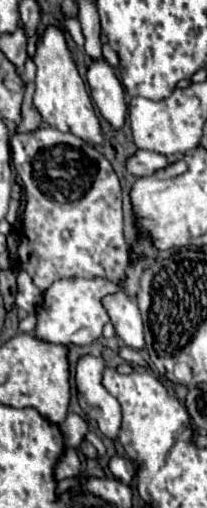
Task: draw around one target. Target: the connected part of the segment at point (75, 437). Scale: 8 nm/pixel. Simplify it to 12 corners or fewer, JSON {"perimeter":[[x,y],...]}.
{"perimeter":[[69,413],[61,423],[65,445],[79,447],[87,435],[83,417]]}

